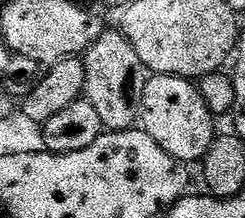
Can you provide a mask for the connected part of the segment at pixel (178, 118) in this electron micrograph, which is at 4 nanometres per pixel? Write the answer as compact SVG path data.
M170 74L146 77L139 126L167 152L167 156L182 164L200 163L215 137L213 122L215 115L203 104L200 89L190 79Z

